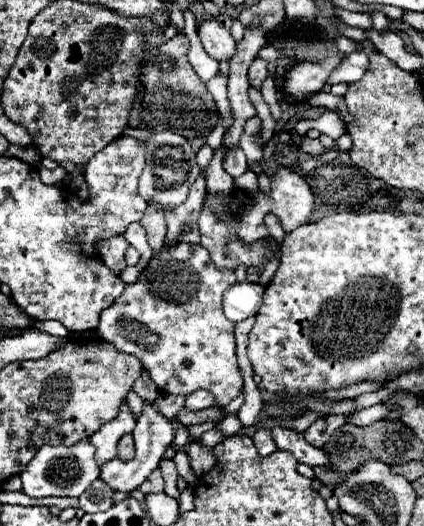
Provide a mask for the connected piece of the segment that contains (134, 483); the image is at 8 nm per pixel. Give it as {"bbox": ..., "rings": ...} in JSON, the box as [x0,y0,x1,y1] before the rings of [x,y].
{"bbox":[101,406,173,492],"rings":[[[145,406],[141,416],[137,418],[135,430],[133,430],[133,438],[135,438],[135,458],[129,462],[121,462],[121,460],[111,460],[107,464],[101,466],[101,480],[113,490],[113,492],[133,492],[135,488],[141,486],[141,482],[157,468],[159,460],[163,458],[165,450],[171,446],[173,442],[173,428],[171,422],[159,414],[153,406]]]}

